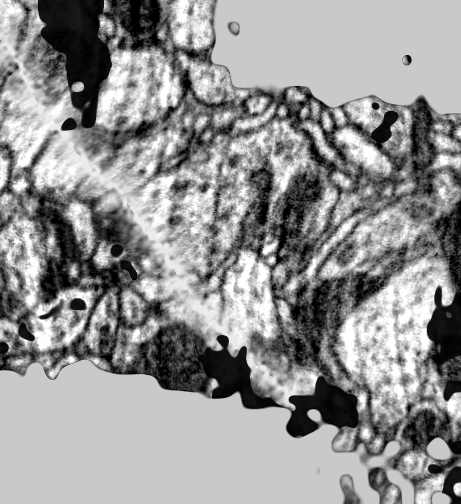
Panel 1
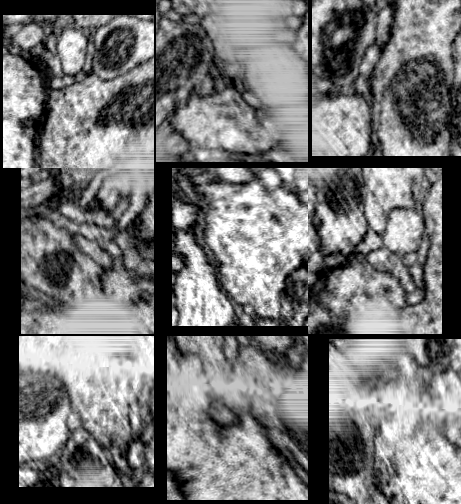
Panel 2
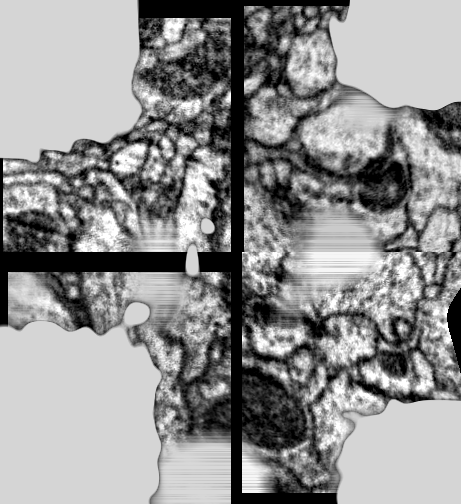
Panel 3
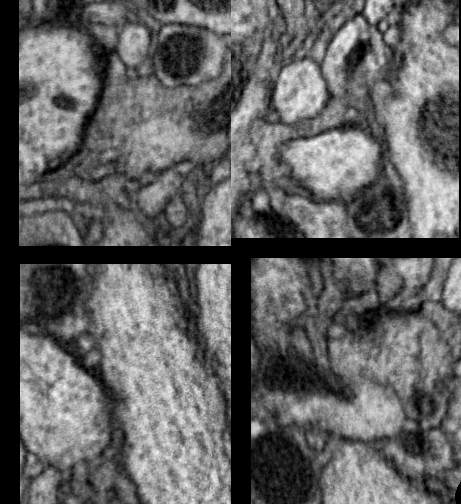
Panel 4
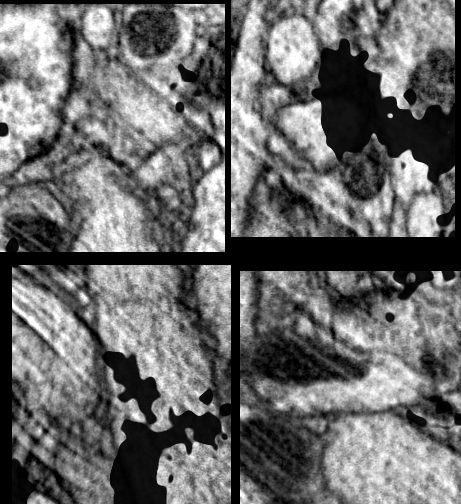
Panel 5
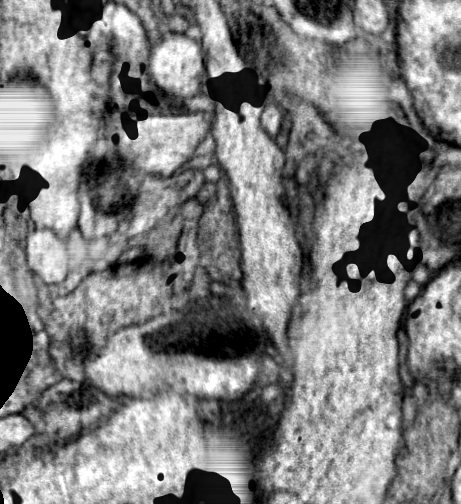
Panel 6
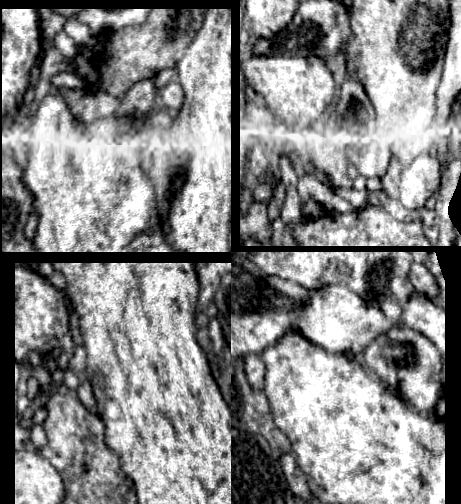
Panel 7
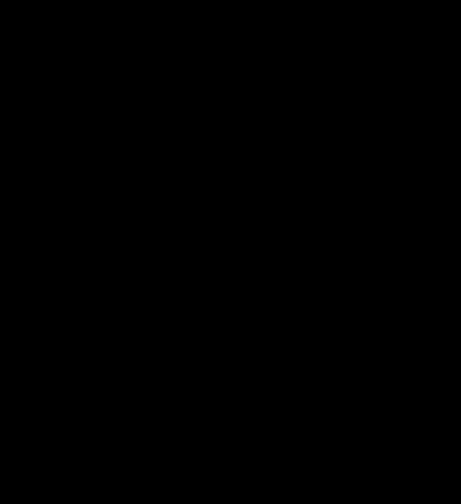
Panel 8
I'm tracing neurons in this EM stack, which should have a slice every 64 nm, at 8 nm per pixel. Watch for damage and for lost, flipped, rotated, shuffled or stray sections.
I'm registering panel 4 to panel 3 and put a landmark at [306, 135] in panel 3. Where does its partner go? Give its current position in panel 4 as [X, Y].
[296, 159]

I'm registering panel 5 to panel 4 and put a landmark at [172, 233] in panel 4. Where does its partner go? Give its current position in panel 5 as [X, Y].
[162, 216]

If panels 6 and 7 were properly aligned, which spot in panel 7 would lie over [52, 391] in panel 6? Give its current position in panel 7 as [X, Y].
[419, 340]

